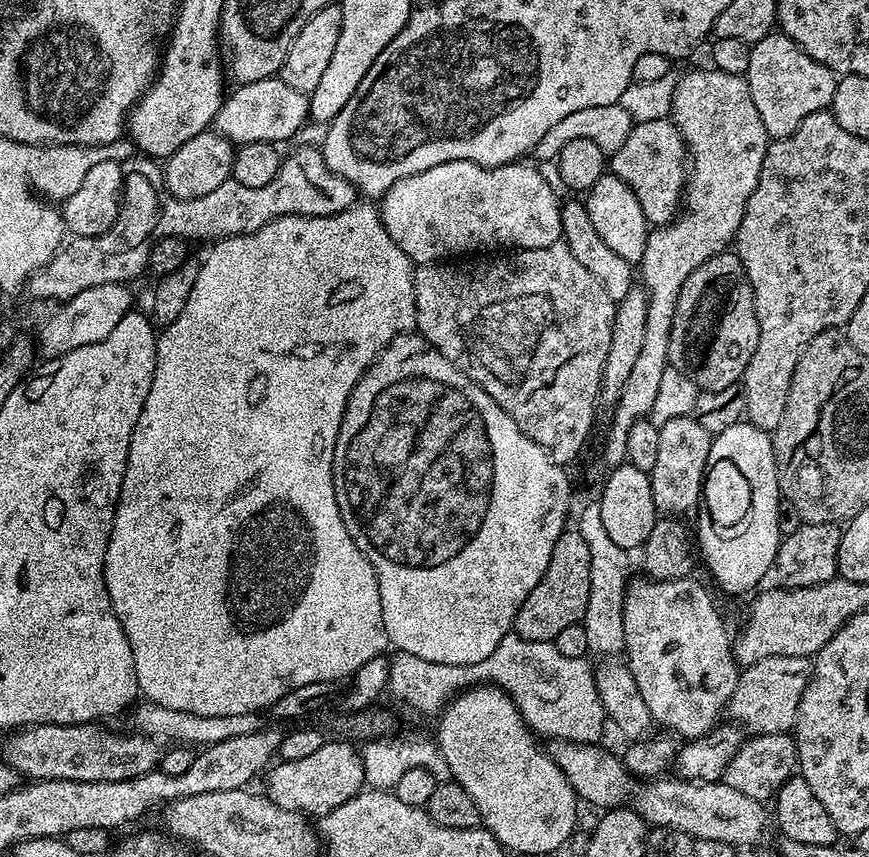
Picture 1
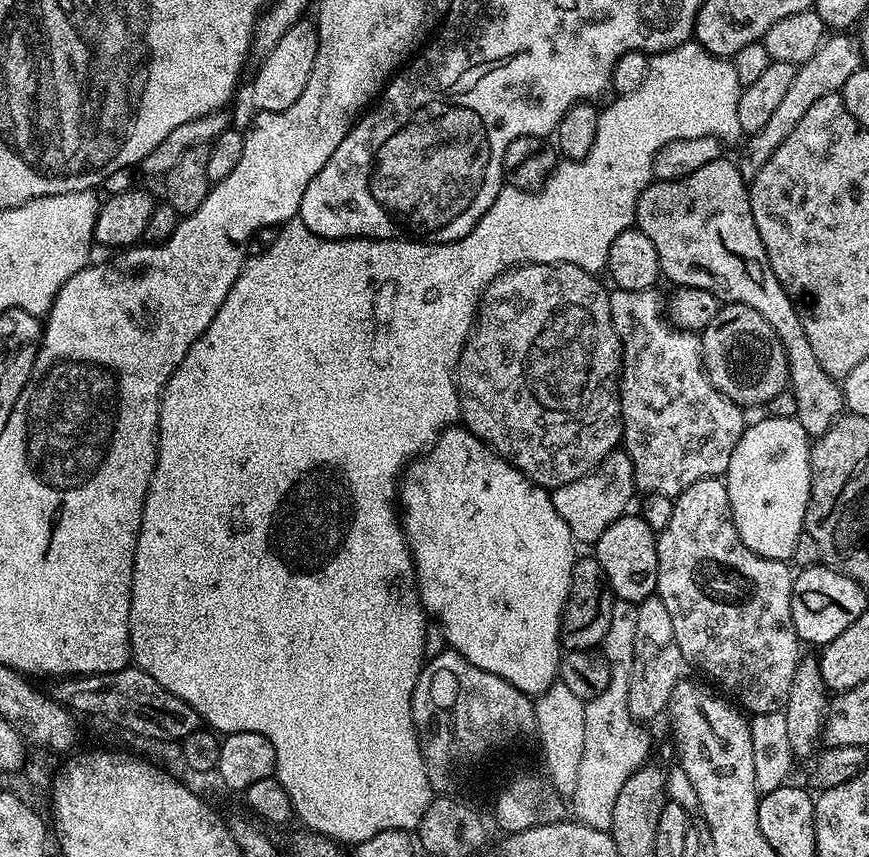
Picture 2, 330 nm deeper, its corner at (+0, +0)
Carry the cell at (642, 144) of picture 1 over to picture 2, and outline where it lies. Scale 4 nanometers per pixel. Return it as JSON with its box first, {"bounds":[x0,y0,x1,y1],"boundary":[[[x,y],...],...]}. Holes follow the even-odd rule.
{"bounds":[635,158,846,438],"boundary":[[[721,158],[710,162],[706,166],[702,166],[702,170],[694,170],[694,174],[690,174],[681,180],[656,180],[642,190],[642,194],[638,198],[638,206],[636,207],[636,222],[635,227],[640,229],[642,234],[646,234],[646,238],[650,238],[650,242],[654,242],[654,250],[658,250],[658,258],[660,259],[660,270],[665,277],[669,276],[673,280],[673,285],[683,286],[685,288],[706,288],[711,287],[712,291],[717,294],[724,292],[723,299],[730,304],[745,304],[754,310],[758,310],[758,314],[762,314],[762,318],[766,318],[766,322],[770,322],[770,326],[774,330],[774,334],[781,342],[784,343],[786,350],[786,358],[788,359],[788,382],[790,391],[794,401],[794,419],[802,426],[802,430],[806,430],[806,434],[810,438],[815,438],[826,434],[826,430],[830,428],[832,423],[836,421],[836,417],[845,411],[846,401],[844,398],[843,387],[827,372],[822,370],[822,366],[818,362],[818,358],[814,358],[814,349],[810,347],[810,342],[806,338],[806,330],[804,324],[800,320],[800,314],[797,305],[794,303],[791,296],[788,295],[788,290],[783,288],[778,282],[778,278],[774,274],[774,270],[768,261],[766,254],[766,246],[762,246],[762,238],[758,234],[758,226],[754,226],[754,218],[752,217],[752,207],[750,206],[750,198],[748,197],[749,181],[744,179],[744,175],[740,173],[739,163],[732,164],[727,158]]]}

